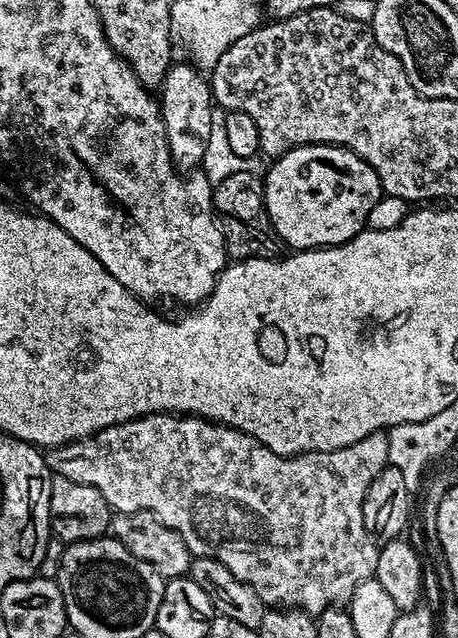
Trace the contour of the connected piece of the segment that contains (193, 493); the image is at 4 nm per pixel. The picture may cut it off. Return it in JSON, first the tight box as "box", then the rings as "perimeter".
{"box":[49,414,389,616],"perimeter":[[[147,414],[144,418],[134,418],[128,422],[122,422],[116,426],[110,426],[105,430],[99,430],[92,434],[89,438],[84,438],[78,442],[69,442],[65,446],[52,449],[49,454],[49,465],[56,475],[60,478],[68,478],[77,484],[89,484],[89,488],[97,488],[97,492],[101,492],[101,496],[105,496],[105,500],[111,505],[112,511],[128,514],[129,512],[149,512],[157,520],[161,520],[161,524],[165,524],[165,528],[173,528],[173,532],[177,532],[177,536],[181,536],[181,540],[185,540],[185,544],[189,548],[189,552],[195,558],[212,558],[221,564],[225,564],[225,568],[229,568],[229,572],[233,572],[233,576],[237,576],[237,580],[241,580],[245,584],[249,584],[249,588],[253,588],[253,592],[257,592],[257,596],[261,596],[264,607],[267,608],[286,608],[289,610],[303,610],[312,616],[318,616],[332,608],[342,607],[344,604],[350,603],[353,592],[357,588],[357,584],[361,584],[365,580],[375,577],[375,569],[377,568],[377,556],[379,555],[379,546],[376,539],[365,528],[365,516],[363,515],[363,505],[365,504],[365,494],[369,492],[369,484],[373,484],[373,480],[377,480],[379,473],[389,464],[389,440],[387,434],[380,432],[365,436],[365,440],[357,440],[357,444],[353,444],[349,448],[337,448],[329,452],[309,452],[308,454],[294,454],[291,458],[281,456],[277,452],[269,452],[269,448],[265,448],[265,444],[261,444],[253,436],[249,436],[245,432],[235,430],[232,426],[220,426],[217,422],[209,422],[205,418],[198,416],[180,416],[178,414]]]}

